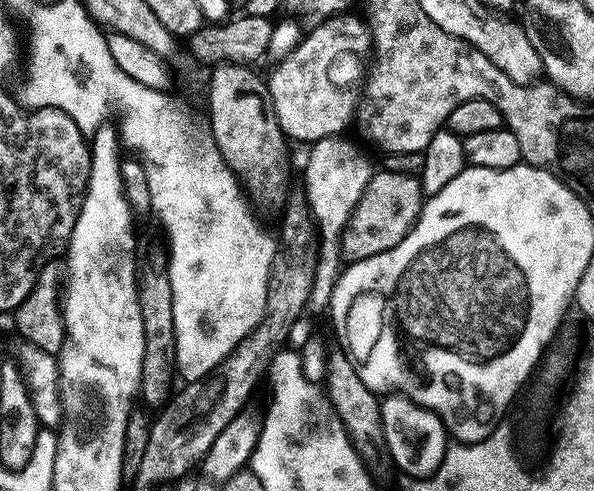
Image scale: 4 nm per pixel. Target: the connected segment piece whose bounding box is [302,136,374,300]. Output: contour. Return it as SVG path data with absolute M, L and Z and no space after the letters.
M328 136L326 139L315 141L307 169L302 174L310 211L313 217L320 221L312 293L315 299L318 297L326 300L331 297L332 288L342 266L339 235L374 171L374 166L371 166L369 160L359 156L359 150L350 141L344 139L345 137L342 136Z

